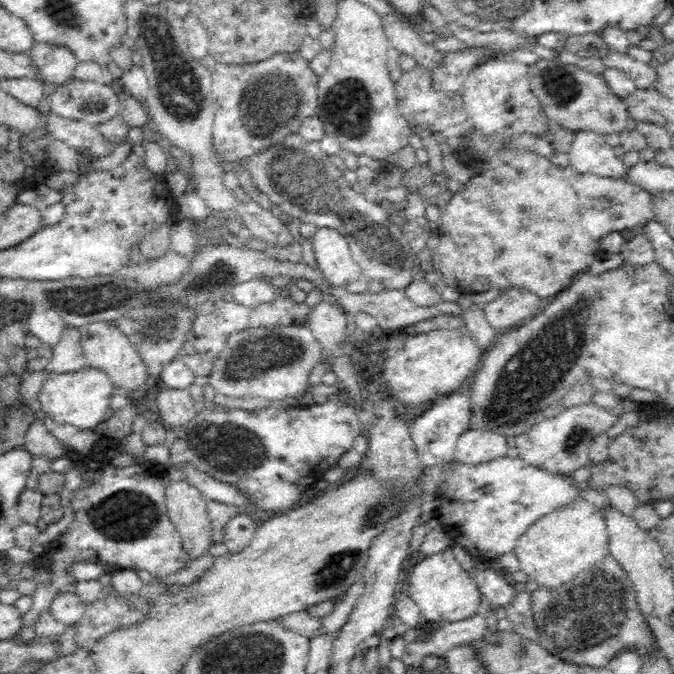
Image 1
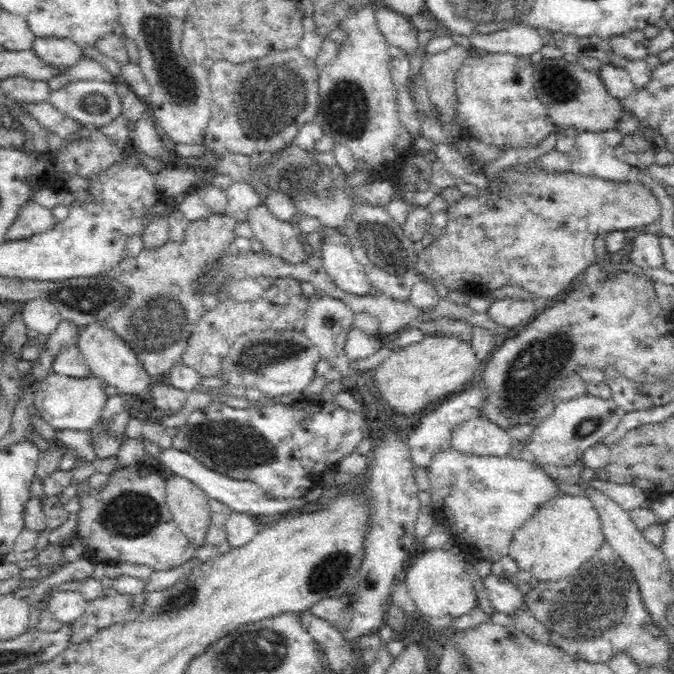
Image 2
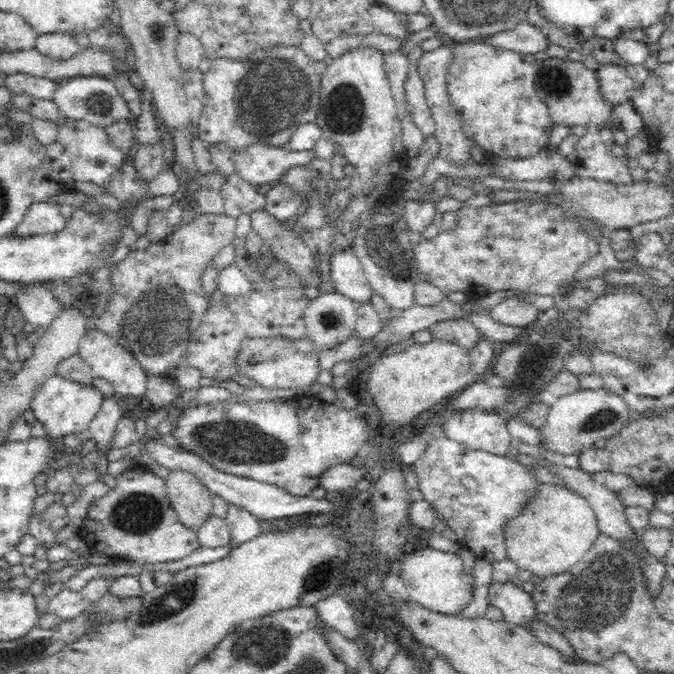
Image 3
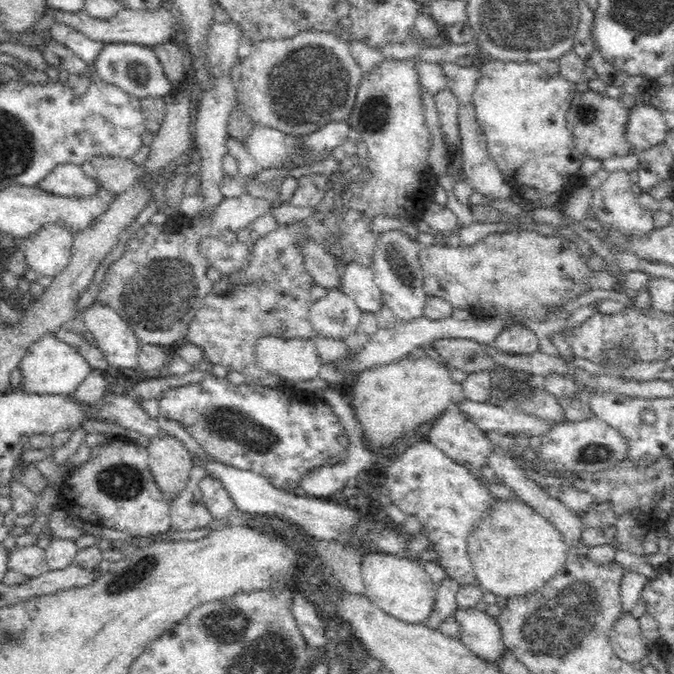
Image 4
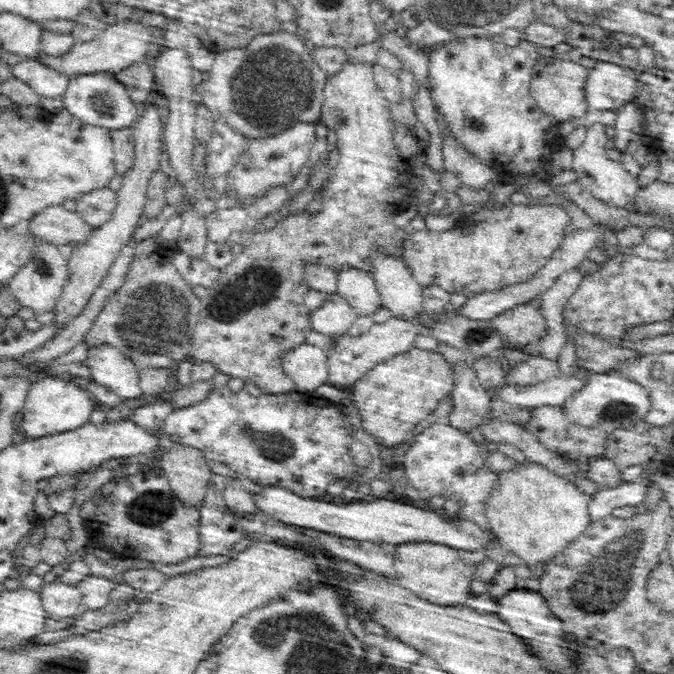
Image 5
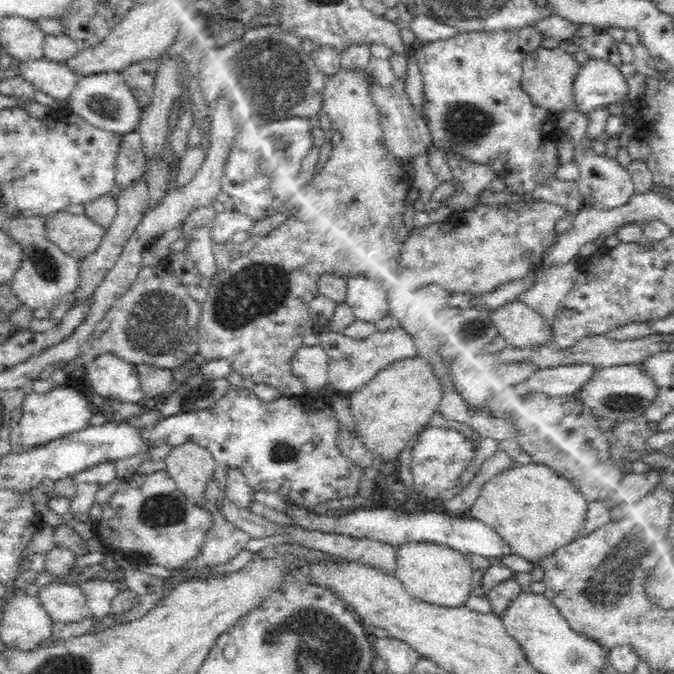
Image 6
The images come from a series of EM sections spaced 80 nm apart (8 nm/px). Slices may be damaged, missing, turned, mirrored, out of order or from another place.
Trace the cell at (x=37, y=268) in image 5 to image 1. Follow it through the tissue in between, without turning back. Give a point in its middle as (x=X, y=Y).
(x=44, y=322)

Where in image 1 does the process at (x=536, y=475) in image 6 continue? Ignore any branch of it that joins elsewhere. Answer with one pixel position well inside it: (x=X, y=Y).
(x=553, y=550)

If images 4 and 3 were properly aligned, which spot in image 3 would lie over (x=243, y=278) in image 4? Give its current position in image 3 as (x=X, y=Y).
(x=235, y=292)

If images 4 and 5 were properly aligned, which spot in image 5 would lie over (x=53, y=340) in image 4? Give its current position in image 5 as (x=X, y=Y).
(x=56, y=381)

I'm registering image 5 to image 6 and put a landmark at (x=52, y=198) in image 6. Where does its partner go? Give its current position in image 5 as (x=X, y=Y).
(x=48, y=194)

